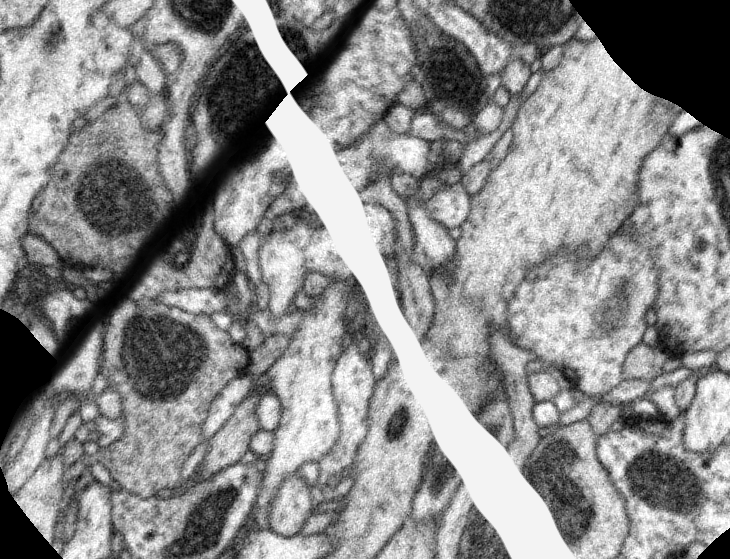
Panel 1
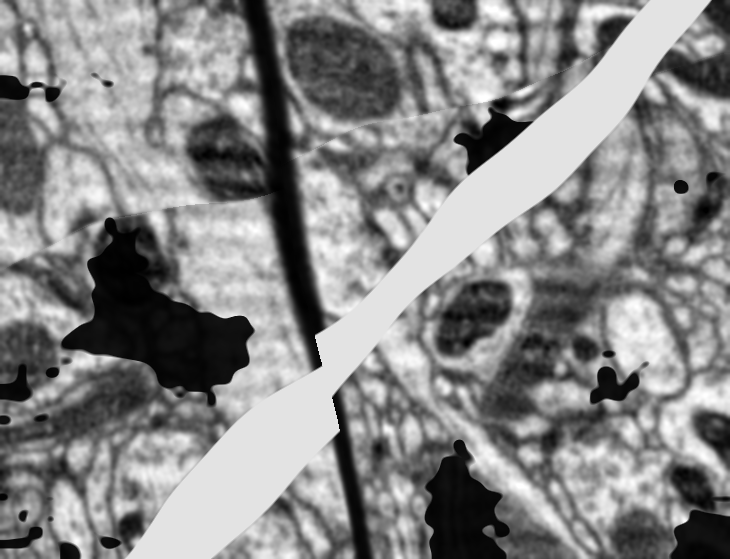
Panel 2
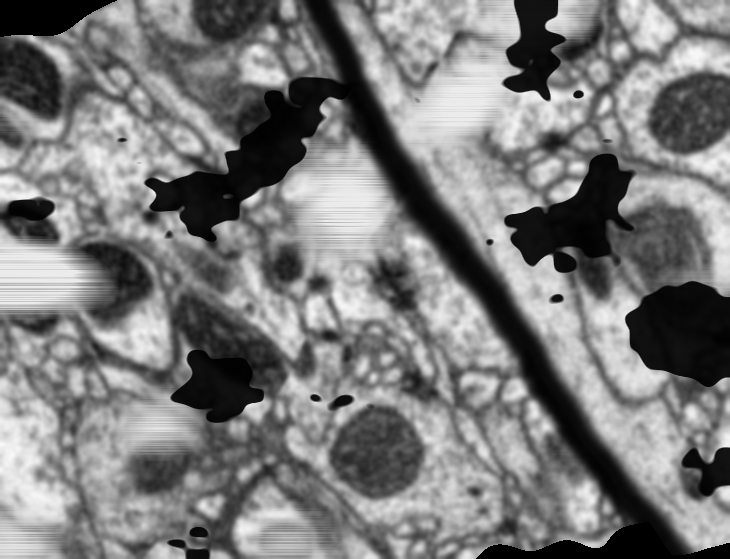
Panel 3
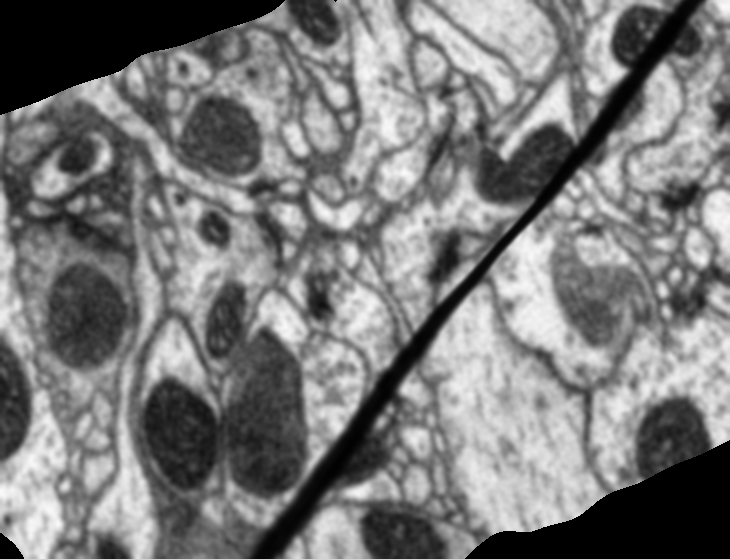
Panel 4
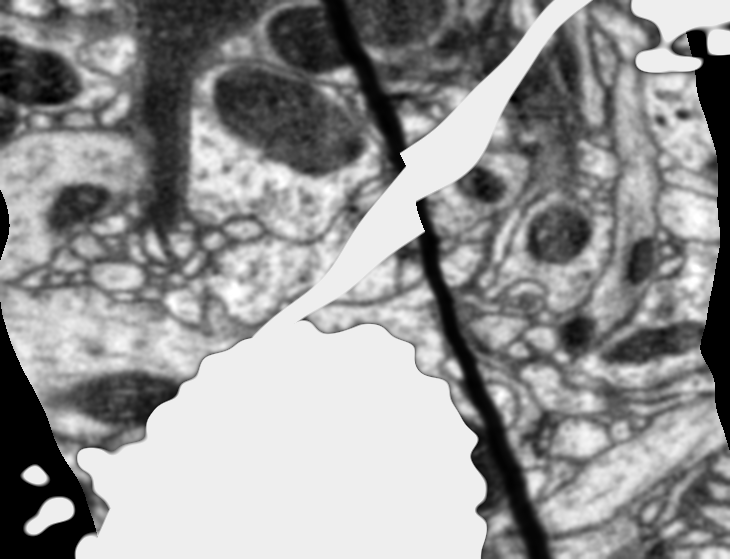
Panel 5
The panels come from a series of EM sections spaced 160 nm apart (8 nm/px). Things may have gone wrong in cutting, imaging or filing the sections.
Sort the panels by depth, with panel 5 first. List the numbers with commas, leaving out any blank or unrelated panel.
5, 4, 1, 3, 2

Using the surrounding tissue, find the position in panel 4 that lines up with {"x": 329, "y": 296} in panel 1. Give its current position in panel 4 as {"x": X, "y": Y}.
{"x": 362, "y": 253}

